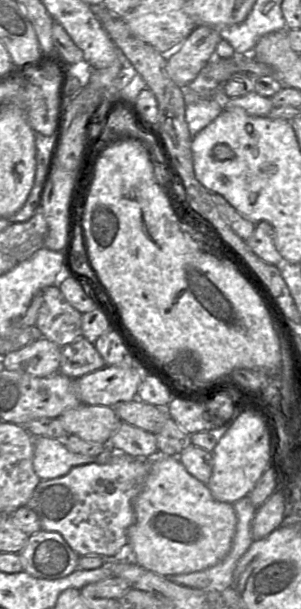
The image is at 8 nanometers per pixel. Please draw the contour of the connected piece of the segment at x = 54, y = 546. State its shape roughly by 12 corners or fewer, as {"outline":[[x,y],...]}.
{"outline":[[39,530],[18,553],[23,571],[59,579],[80,555],[55,531]]}

